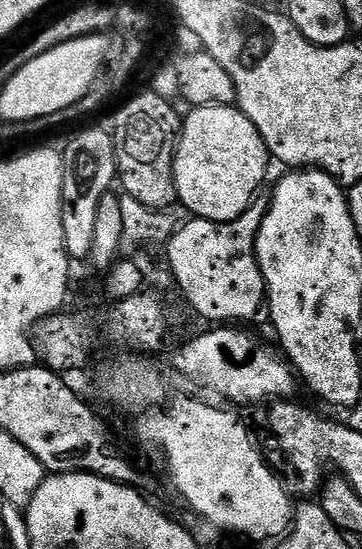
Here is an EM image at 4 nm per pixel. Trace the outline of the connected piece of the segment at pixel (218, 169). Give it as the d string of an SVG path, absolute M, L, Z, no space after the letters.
M235 105L230 107L198 107L189 110L189 112L189 115L186 115L186 118L183 120L178 136L178 142L172 156L172 168L174 169L174 181L176 182L176 197L178 203L188 209L190 215L197 219L209 219L215 223L234 221L242 214L242 212L244 212L244 210L246 210L246 208L248 208L250 201L254 197L254 193L265 186L264 178L268 175L268 163L270 164L270 156L266 149L266 145L258 133L258 129L254 129L250 117L246 117L242 114L240 108Z

